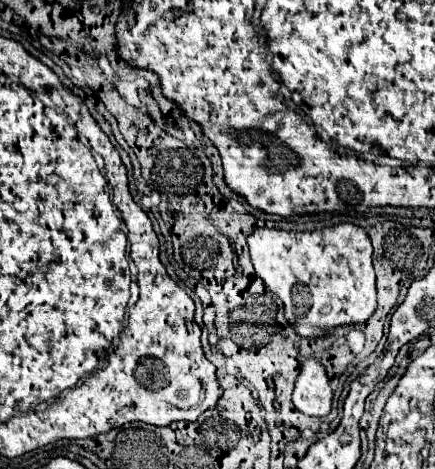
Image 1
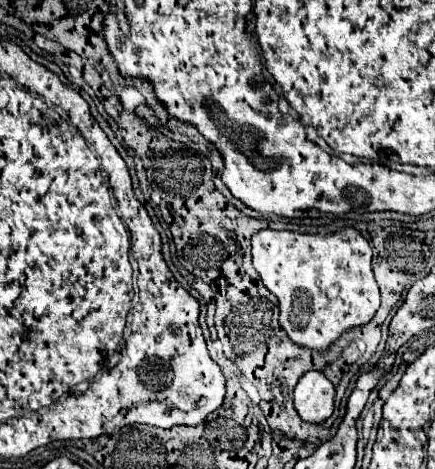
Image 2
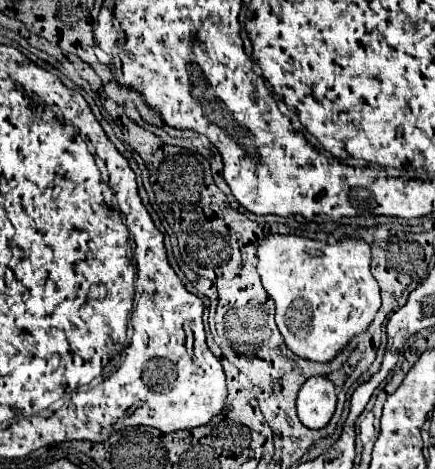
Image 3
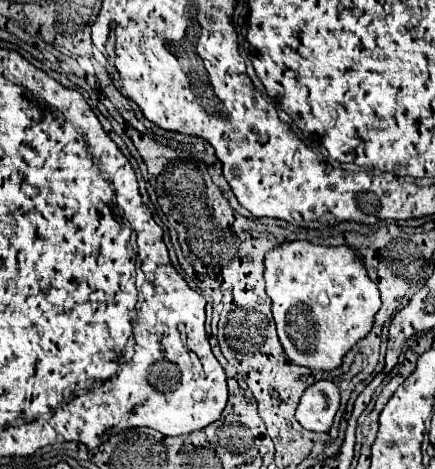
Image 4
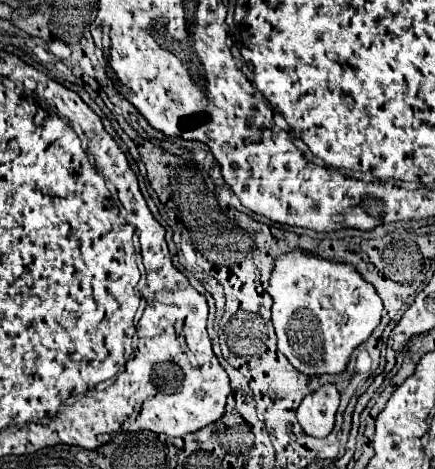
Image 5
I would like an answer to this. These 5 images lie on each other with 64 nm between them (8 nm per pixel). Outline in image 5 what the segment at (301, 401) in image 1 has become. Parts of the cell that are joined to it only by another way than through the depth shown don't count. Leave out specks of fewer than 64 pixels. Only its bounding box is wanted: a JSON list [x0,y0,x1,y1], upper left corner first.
[296,384,340,438]

